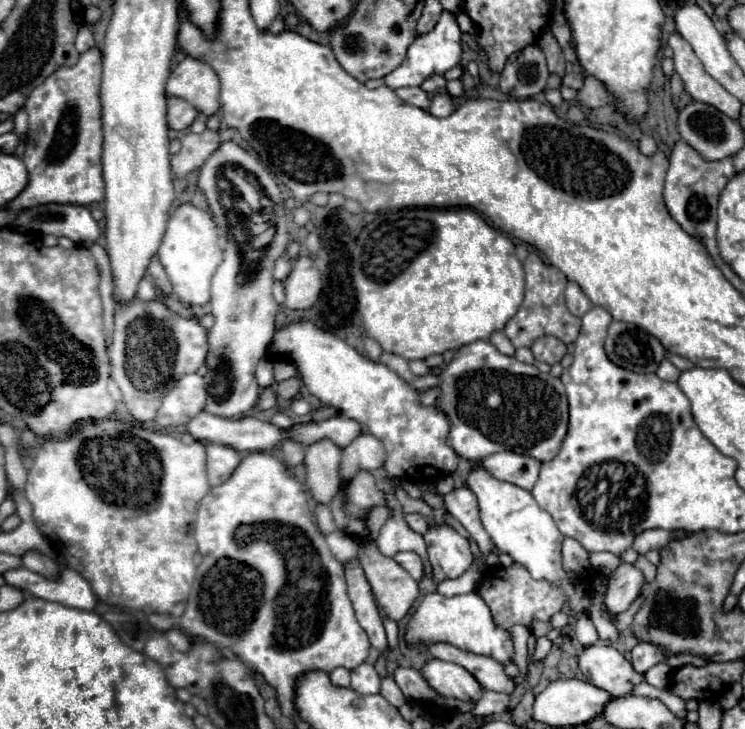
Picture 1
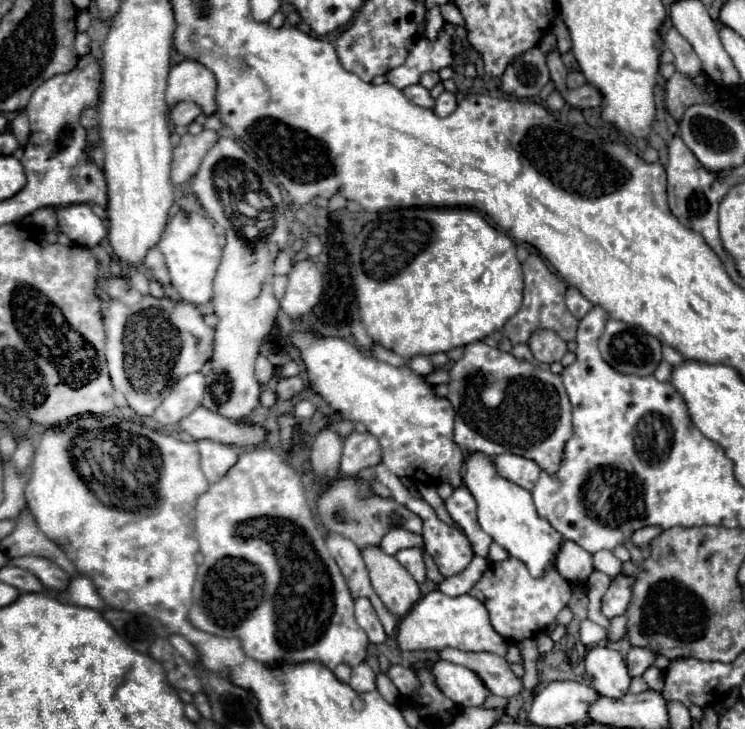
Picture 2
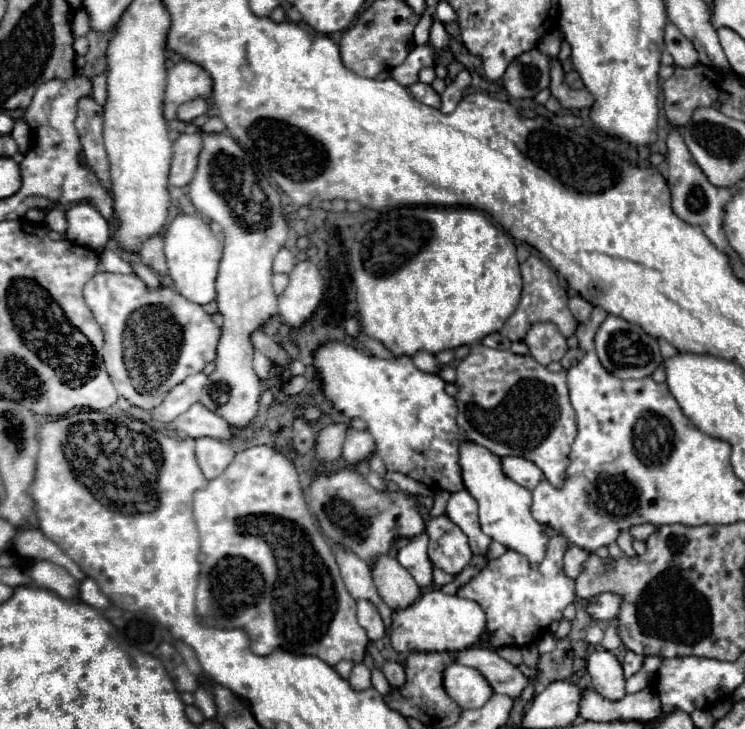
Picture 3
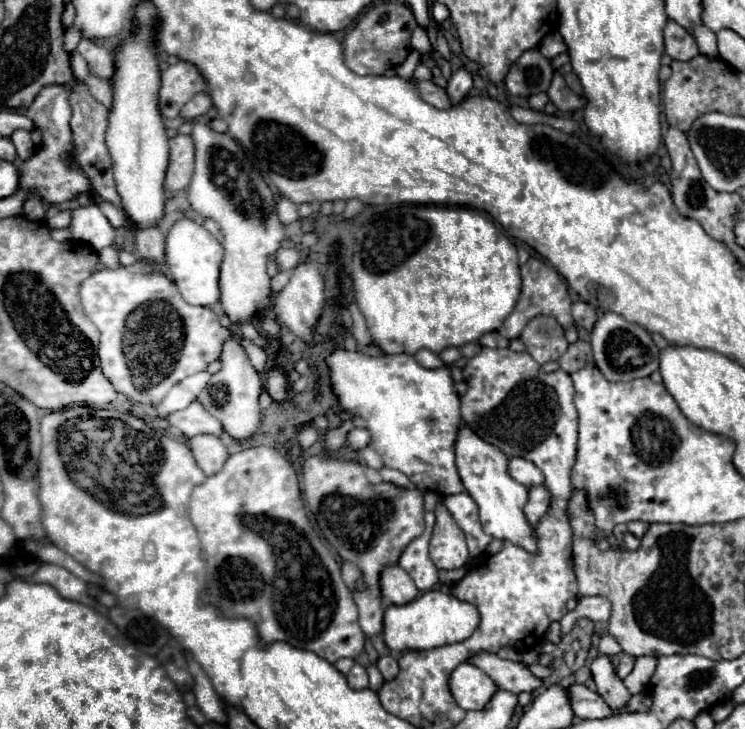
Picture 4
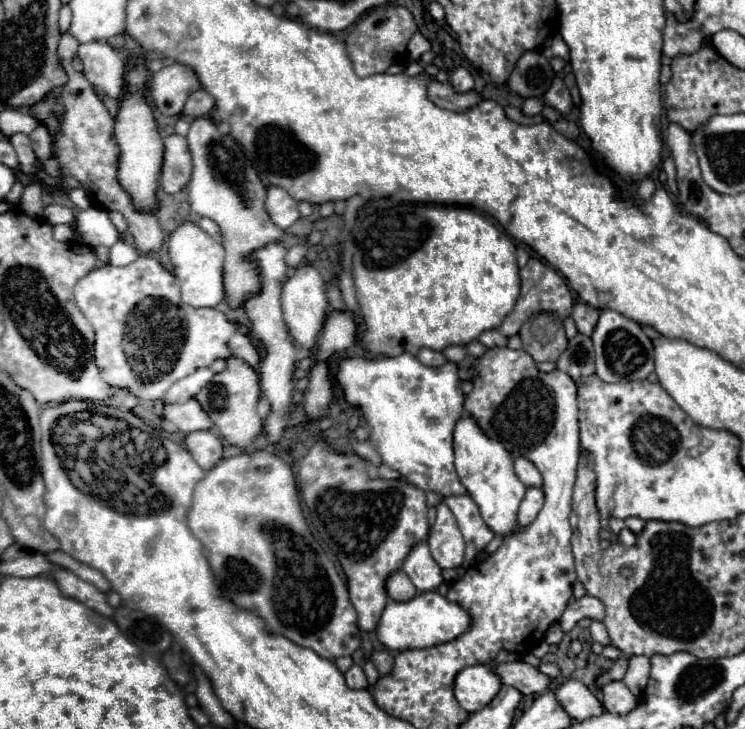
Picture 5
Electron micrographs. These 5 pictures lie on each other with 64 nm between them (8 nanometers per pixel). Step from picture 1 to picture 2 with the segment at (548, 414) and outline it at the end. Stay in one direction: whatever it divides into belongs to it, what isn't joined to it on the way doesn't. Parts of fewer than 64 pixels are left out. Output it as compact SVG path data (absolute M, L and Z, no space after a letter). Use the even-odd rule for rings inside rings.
M486 342L468 344L464 348L464 356L454 362L448 374L450 380L446 398L456 412L454 442L466 456L482 452L492 458L500 452L512 452L536 460L536 464L546 472L556 472L556 468L560 466L564 444L568 442L568 436L572 436L572 406L566 396L562 376L552 374L550 370L542 370L530 362L518 360L508 352L500 352Z

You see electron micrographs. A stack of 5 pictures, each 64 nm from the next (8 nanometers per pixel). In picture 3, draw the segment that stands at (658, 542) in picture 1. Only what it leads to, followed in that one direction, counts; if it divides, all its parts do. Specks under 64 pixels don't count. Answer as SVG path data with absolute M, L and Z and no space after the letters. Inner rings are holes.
M642 524L636 528L630 528L630 534L634 540L646 540L652 532L656 532L656 526L652 526L652 524Z

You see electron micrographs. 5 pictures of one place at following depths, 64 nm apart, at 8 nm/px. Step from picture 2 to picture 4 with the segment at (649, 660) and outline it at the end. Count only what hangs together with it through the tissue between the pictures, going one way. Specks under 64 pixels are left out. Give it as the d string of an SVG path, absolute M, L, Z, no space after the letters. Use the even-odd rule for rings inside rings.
M624 654L624 656L620 658L618 666L616 666L616 672L618 672L618 676L620 676L620 678L626 678L626 676L632 672L632 668L634 668L634 662L636 662L636 658L634 658L634 656L630 656L630 654Z

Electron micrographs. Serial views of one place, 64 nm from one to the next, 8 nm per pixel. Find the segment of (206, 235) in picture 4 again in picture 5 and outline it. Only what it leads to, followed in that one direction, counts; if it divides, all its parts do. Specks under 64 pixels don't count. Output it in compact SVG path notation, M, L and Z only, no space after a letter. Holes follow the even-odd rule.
M182 222L168 238L168 256L174 266L174 276L182 288L182 300L190 306L208 306L214 308L224 300L222 284L222 264L224 264L224 246L206 234L200 226L192 222Z

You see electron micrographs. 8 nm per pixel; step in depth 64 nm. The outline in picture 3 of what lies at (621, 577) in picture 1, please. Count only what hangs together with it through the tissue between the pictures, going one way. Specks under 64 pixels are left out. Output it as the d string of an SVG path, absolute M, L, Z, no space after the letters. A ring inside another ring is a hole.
M602 592L588 602L588 612L598 622L610 622L618 616L622 606L622 596L614 592Z

